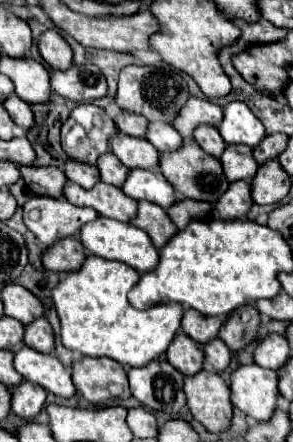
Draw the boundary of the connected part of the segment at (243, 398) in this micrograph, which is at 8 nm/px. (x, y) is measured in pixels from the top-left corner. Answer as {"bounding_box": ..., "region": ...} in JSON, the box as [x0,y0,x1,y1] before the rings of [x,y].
{"bounding_box":[231,364,277,420],"region":[[[243,364],[231,372],[231,404],[255,420],[269,420],[277,406],[275,370]]]}

